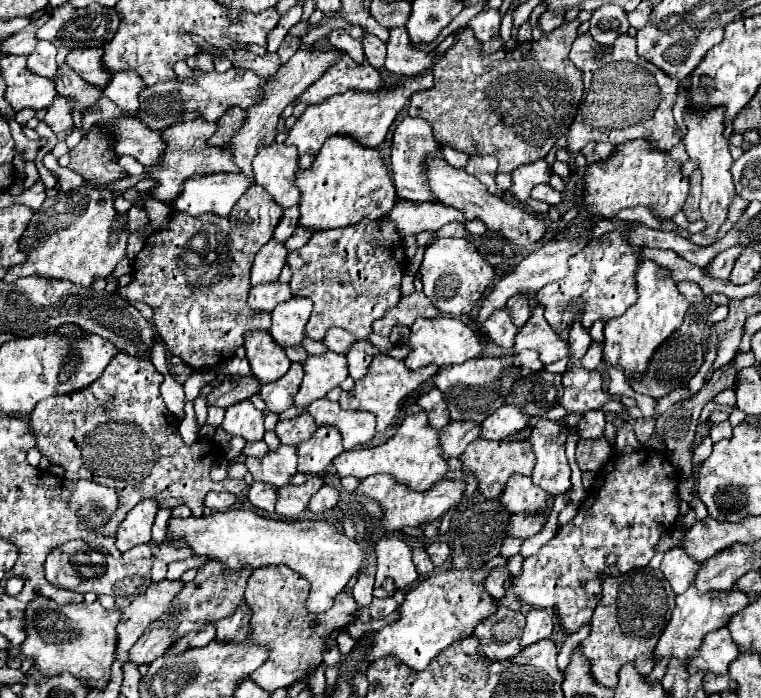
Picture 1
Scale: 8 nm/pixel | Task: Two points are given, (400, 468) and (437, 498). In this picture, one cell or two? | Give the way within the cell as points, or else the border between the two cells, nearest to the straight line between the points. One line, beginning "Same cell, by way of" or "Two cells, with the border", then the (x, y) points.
Two cells, with the border (374, 475), (392, 475), (400, 483), (408, 484), (408, 487), (419, 492), (432, 490), (432, 487), (437, 482), (443, 482), (446, 477)

